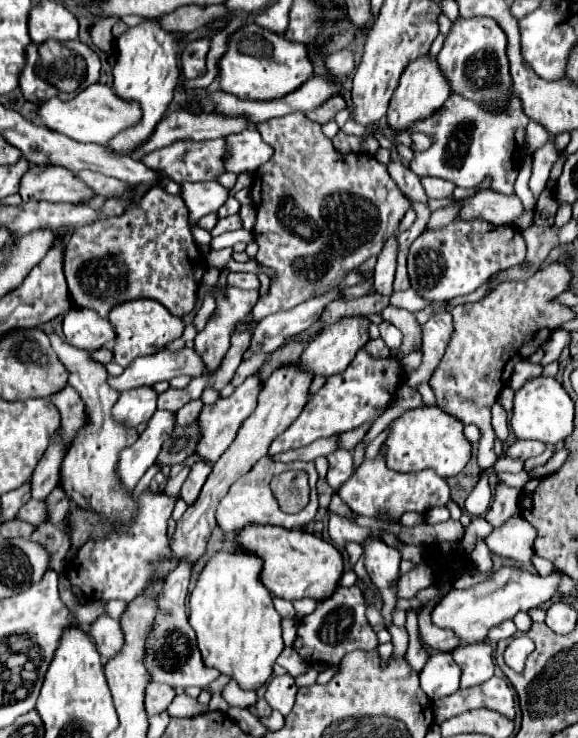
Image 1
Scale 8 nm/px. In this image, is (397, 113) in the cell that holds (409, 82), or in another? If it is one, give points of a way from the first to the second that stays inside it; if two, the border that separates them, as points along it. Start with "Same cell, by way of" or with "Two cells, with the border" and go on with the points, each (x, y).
Same cell, by way of (412, 87)

